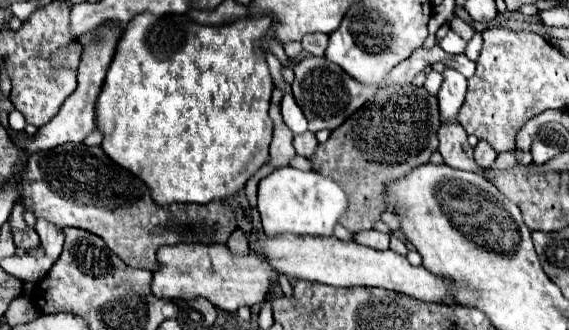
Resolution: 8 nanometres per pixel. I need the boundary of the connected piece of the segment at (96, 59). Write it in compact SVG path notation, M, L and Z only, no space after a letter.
M117 26L113 30L107 28L107 30L101 30L97 34L97 38L89 46L83 48L81 62L79 62L79 74L77 74L77 90L63 102L63 106L49 120L49 124L39 128L35 140L27 148L27 154L37 152L37 150L51 150L51 148L65 144L65 142L83 142L85 136L89 136L95 130L95 112L93 112L95 100L101 92L101 86L103 86L107 68L113 60L113 52L115 52L115 44L117 44L119 36L121 36L121 26Z

